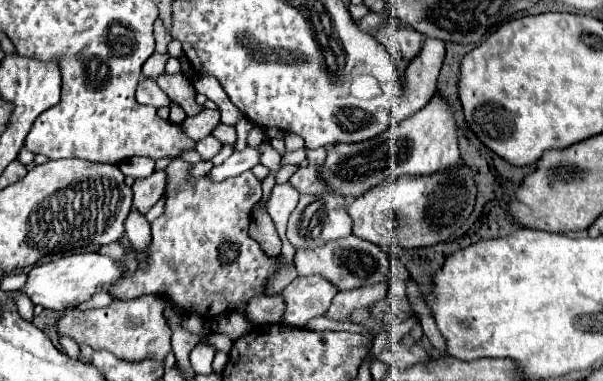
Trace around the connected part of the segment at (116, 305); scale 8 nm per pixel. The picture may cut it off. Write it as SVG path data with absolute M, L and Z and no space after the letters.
M142 295L128 301L112 301L106 307L92 311L66 311L56 327L58 333L72 337L76 343L86 343L92 349L108 349L122 359L164 359L170 351L170 327L162 315L164 303L158 295Z

